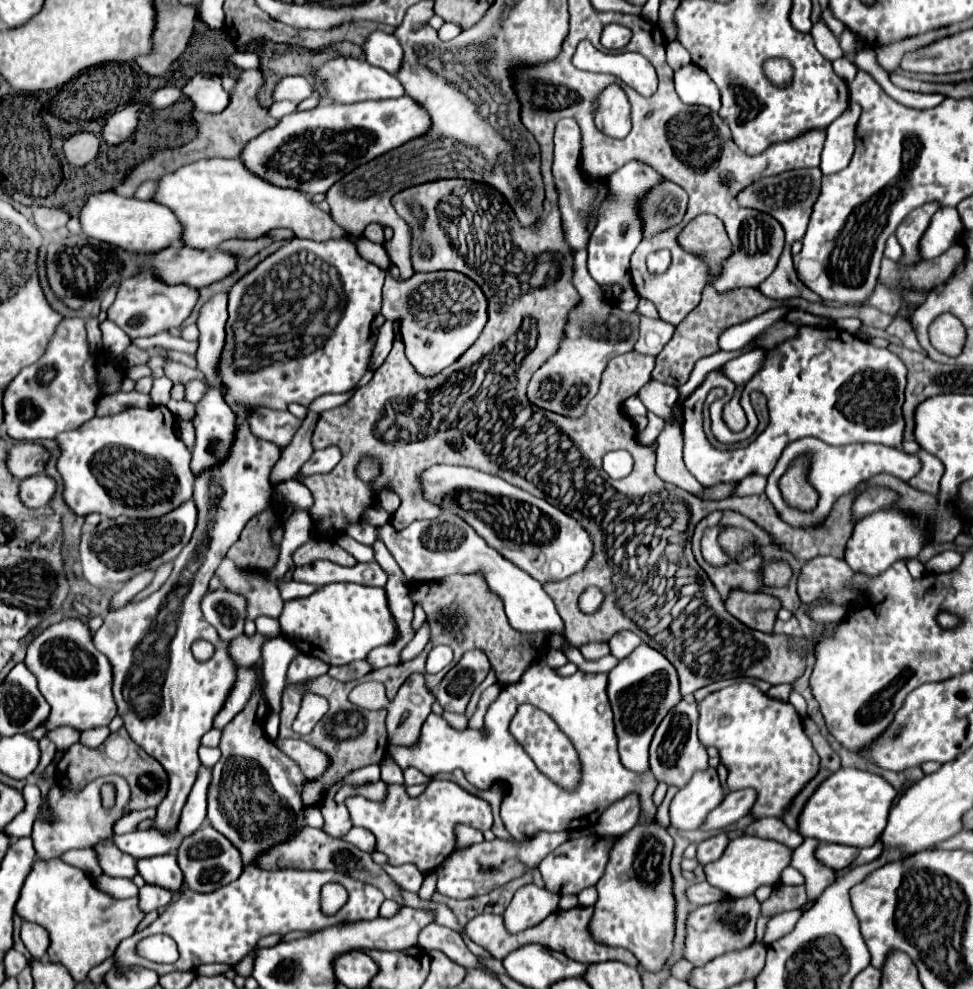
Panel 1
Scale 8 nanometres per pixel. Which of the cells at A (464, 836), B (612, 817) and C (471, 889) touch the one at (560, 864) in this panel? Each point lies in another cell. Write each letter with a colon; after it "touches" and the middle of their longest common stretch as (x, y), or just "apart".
A: apart
B: touches (604, 835)
C: touches (550, 852)

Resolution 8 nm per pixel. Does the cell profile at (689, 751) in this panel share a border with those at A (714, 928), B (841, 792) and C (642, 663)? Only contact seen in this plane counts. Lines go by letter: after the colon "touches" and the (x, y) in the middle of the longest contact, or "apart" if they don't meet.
A: apart
B: apart
C: touches (655, 731)

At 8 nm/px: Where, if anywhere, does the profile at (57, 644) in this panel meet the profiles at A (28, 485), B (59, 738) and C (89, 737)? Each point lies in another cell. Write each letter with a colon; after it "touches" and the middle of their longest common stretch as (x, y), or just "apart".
A: apart
B: touches (65, 725)
C: touches (94, 727)

